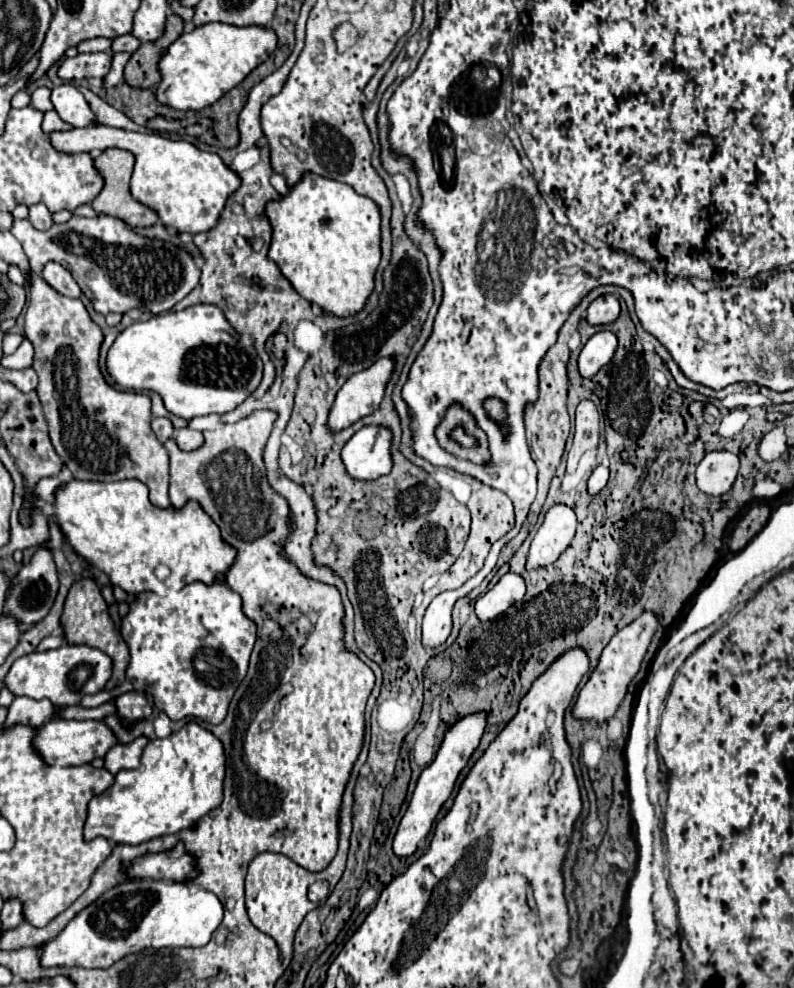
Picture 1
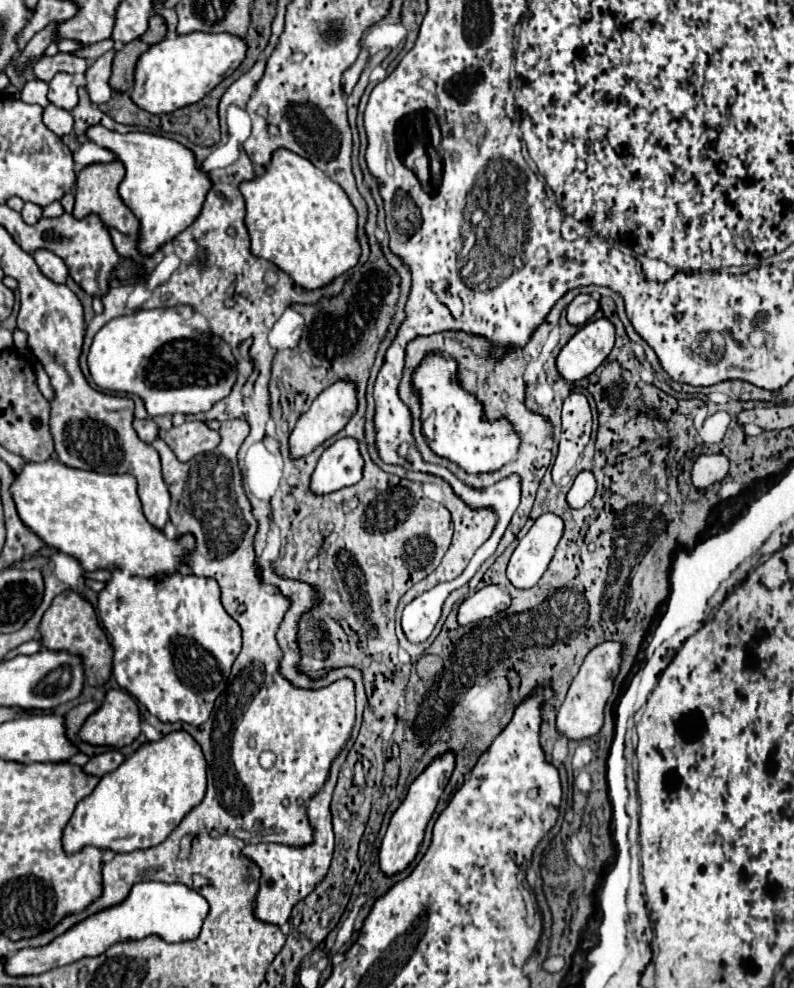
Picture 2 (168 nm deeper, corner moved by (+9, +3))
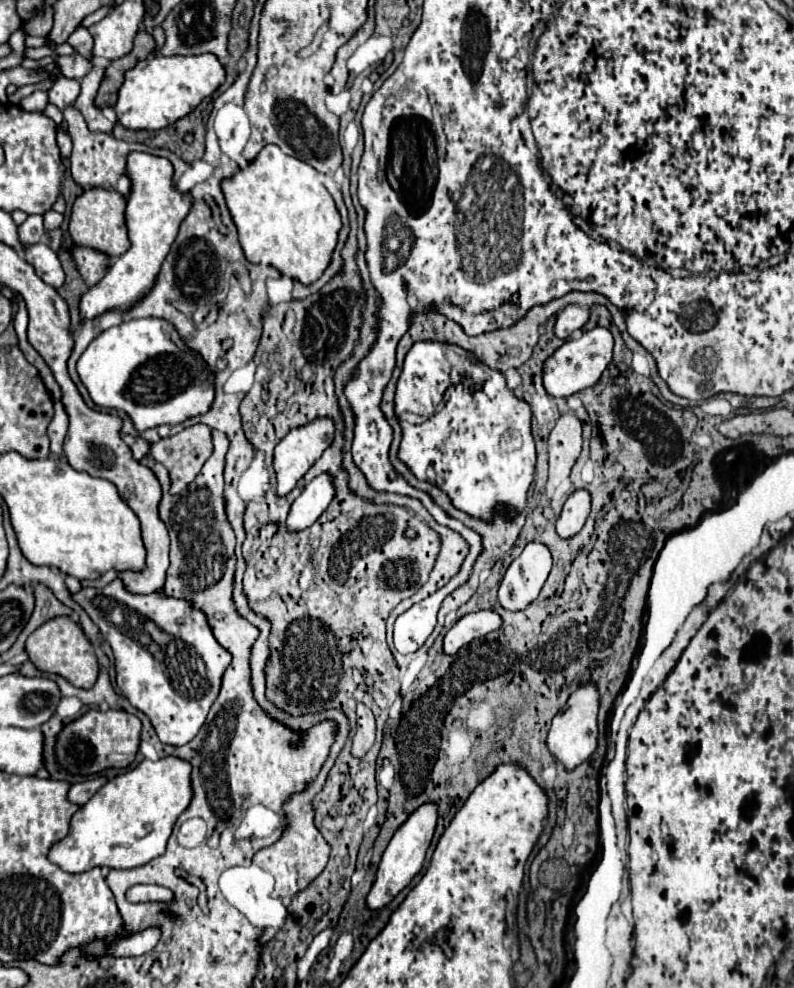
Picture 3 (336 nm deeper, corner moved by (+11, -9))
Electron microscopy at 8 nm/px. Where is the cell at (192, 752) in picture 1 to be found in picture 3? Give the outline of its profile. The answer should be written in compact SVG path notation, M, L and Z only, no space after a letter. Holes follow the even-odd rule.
M167 756L157 762L143 760L133 770L127 770L111 780L71 818L69 834L53 844L49 860L69 874L83 874L93 866L107 868L137 868L165 852L173 824L189 806L191 764Z

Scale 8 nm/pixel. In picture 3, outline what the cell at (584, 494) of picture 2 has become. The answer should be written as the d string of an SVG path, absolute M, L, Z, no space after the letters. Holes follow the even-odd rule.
M585 490L573 492L567 498L567 502L563 506L563 512L557 520L557 534L565 540L575 536L583 528L587 516L589 516L589 508L591 508L589 492L585 492Z

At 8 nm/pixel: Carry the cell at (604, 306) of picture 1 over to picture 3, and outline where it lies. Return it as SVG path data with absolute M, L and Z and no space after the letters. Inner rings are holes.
M569 304L567 308L563 308L559 314L557 314L557 320L555 320L555 336L557 338L569 338L573 332L581 330L589 320L589 308L585 306L577 306L577 304Z

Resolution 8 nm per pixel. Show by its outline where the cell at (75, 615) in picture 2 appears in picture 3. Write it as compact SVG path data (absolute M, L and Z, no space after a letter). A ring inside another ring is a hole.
M61 616L39 626L25 642L25 652L33 666L45 674L63 676L77 688L91 688L99 676L99 662L85 632L71 618Z

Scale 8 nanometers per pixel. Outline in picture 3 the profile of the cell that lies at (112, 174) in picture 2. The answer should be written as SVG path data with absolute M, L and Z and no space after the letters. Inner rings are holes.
M107 188L85 190L73 204L69 234L75 246L89 246L93 250L107 254L109 258L117 258L125 254L131 246L127 238L127 226L125 226L125 198L119 192Z

